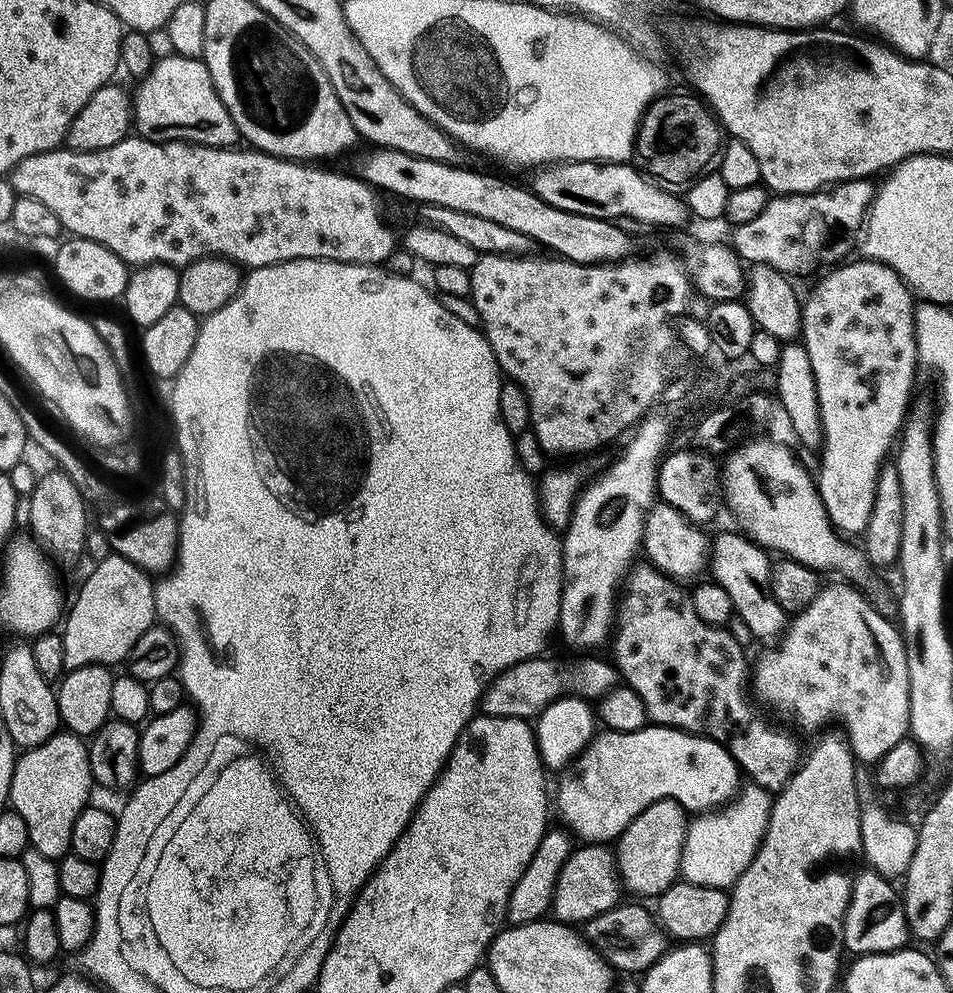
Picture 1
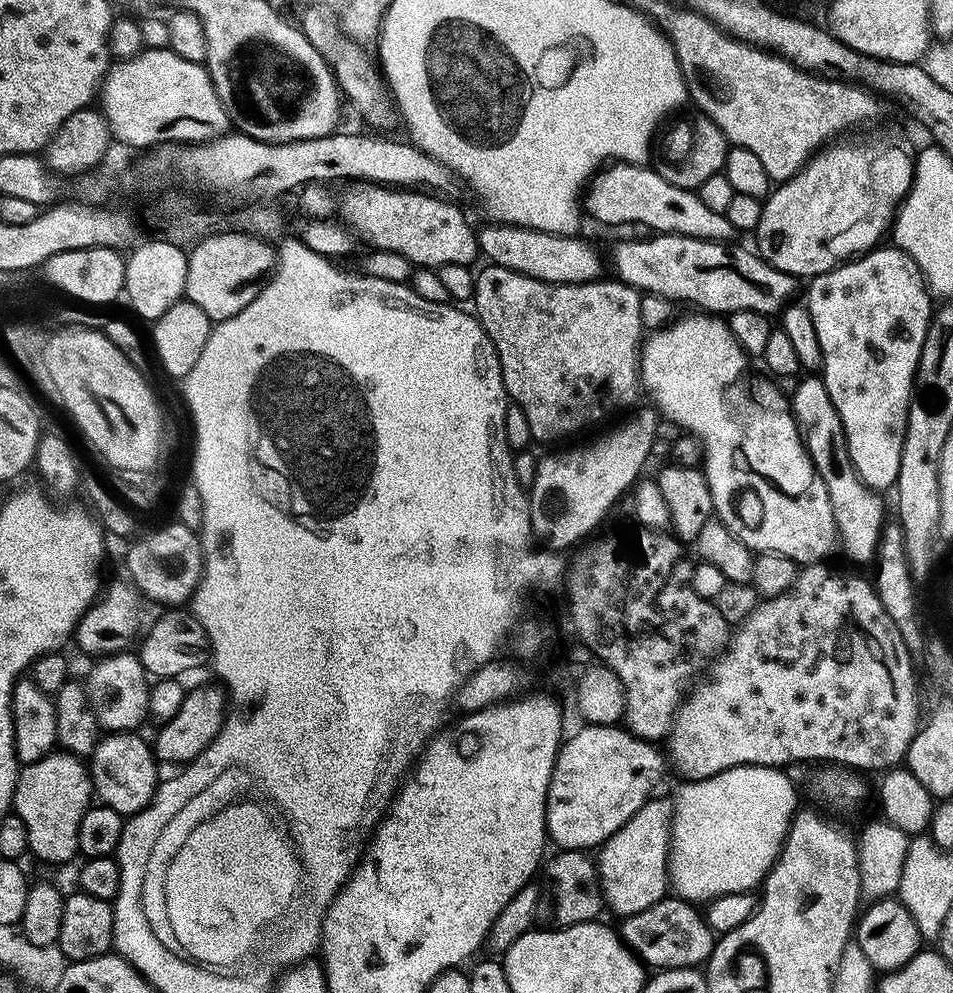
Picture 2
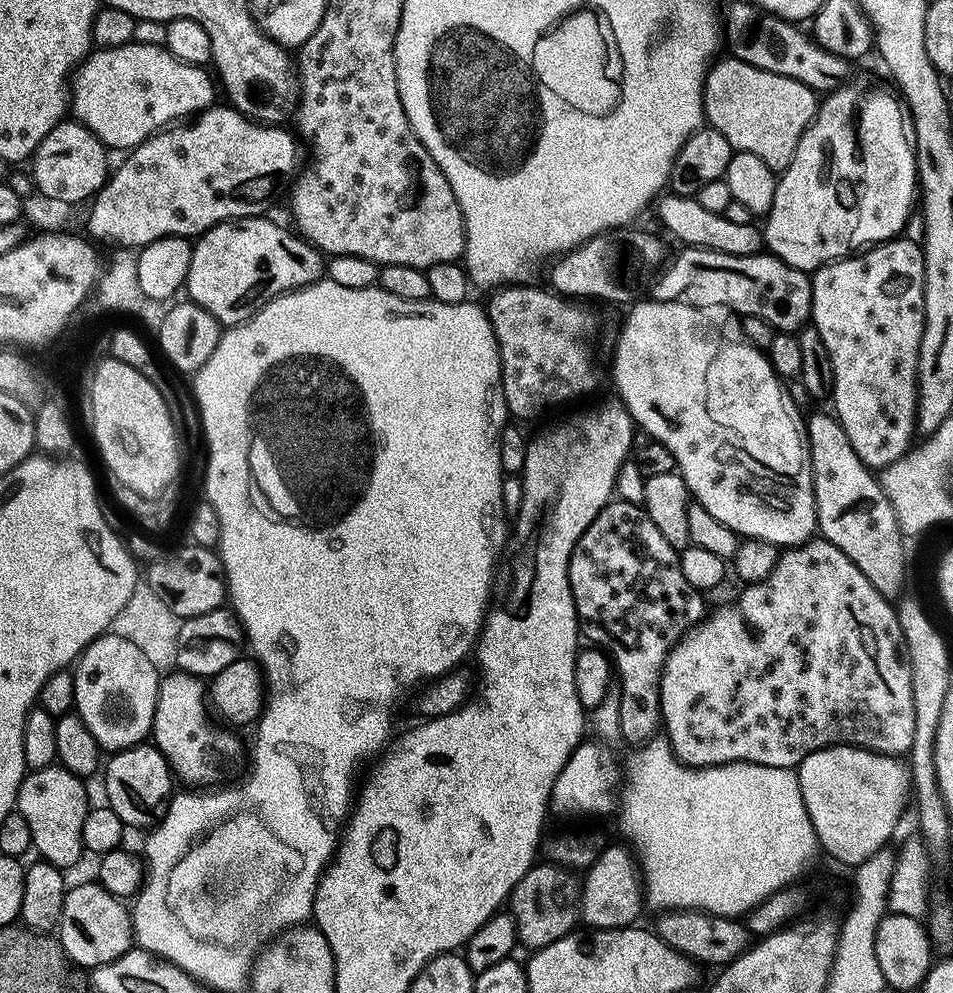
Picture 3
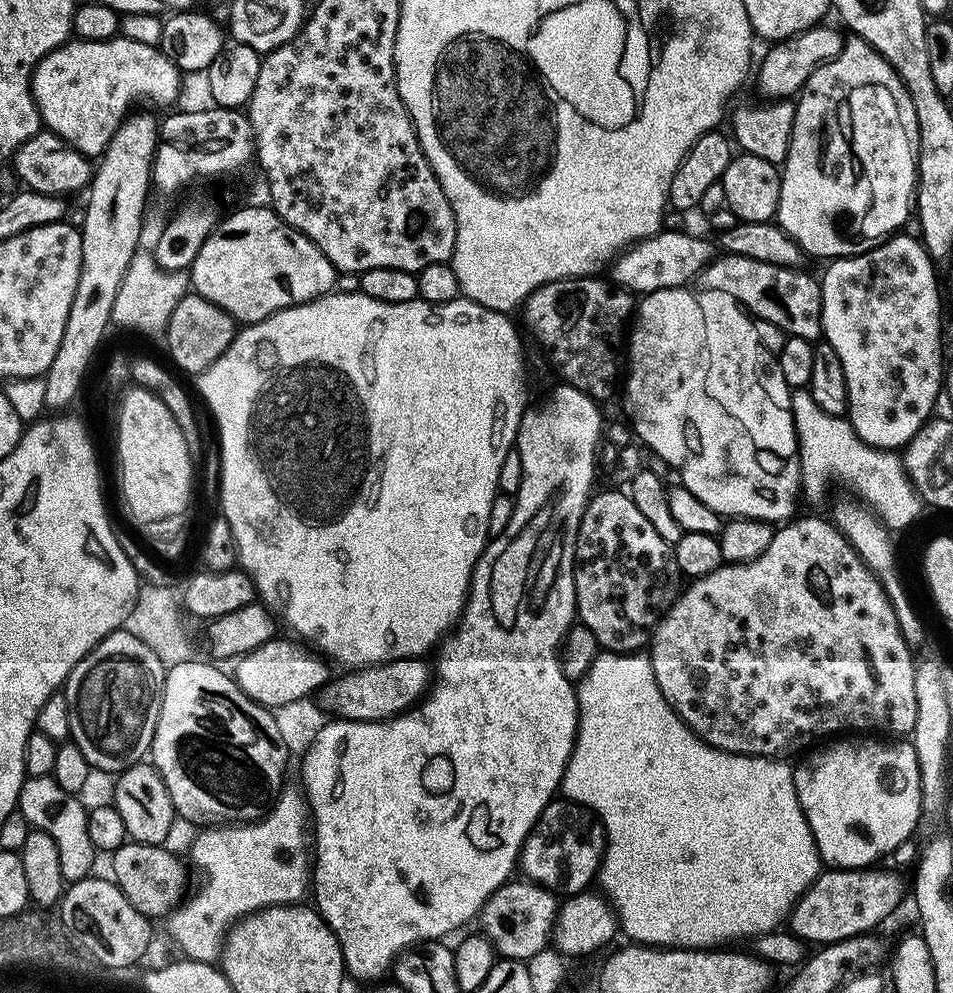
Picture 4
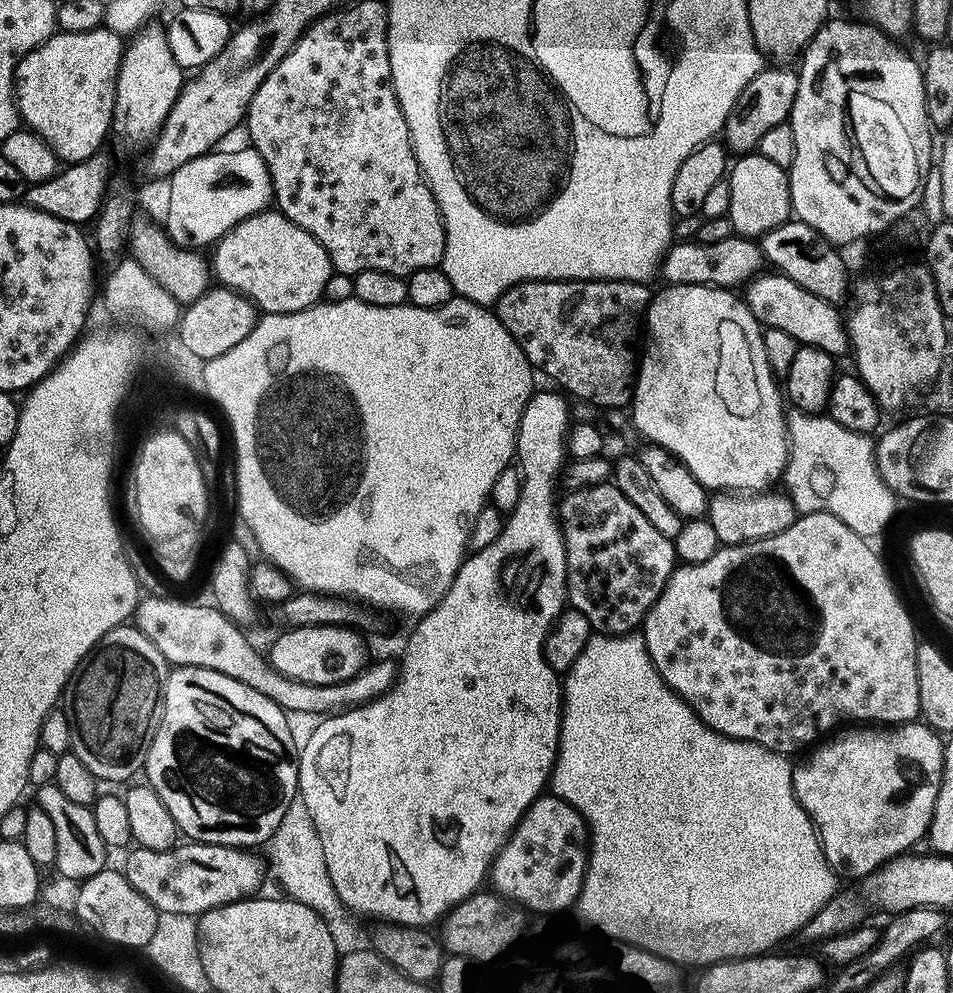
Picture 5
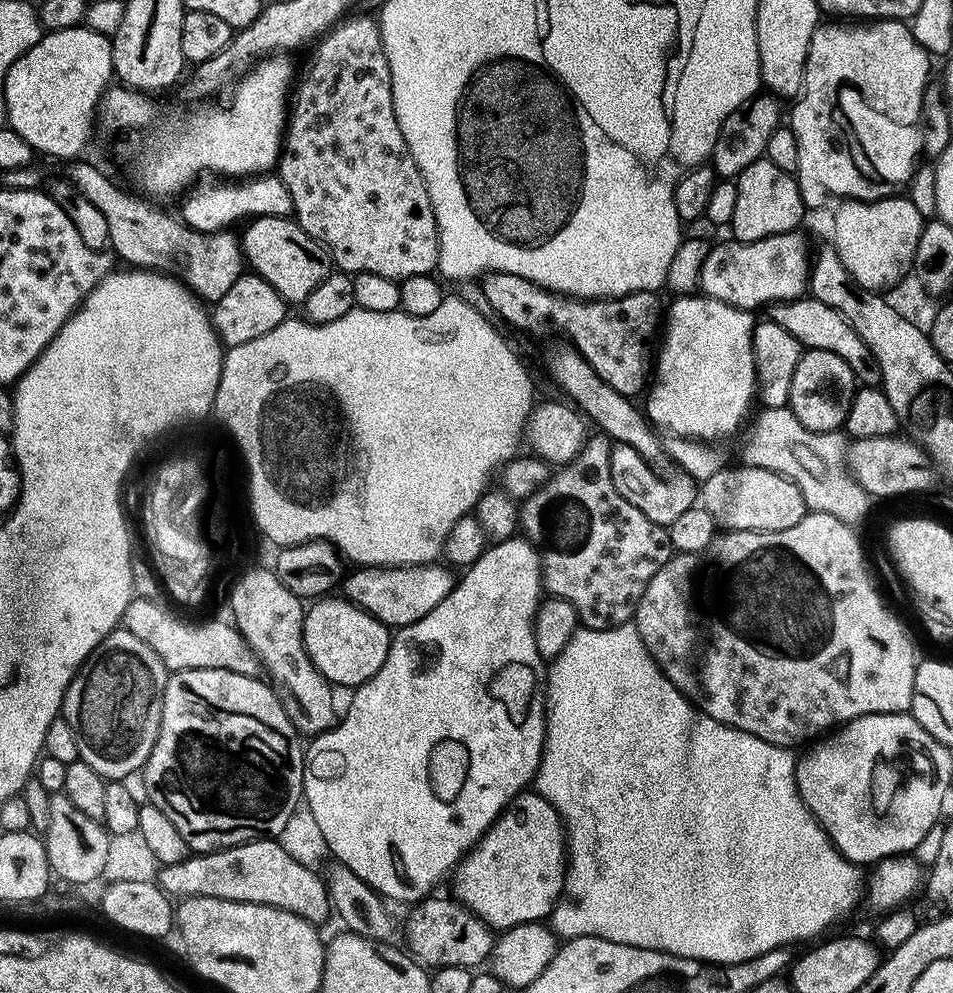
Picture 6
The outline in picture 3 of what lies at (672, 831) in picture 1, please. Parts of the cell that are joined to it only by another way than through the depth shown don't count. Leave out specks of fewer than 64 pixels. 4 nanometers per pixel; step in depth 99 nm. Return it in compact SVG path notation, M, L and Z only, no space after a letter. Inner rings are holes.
M605 847L595 864L587 869L585 876L588 877L582 880L578 912L583 923L584 920L588 923L589 929L631 928L639 921L636 919L640 916L640 907L645 907L646 897L641 877L634 867L633 855L627 847L624 848ZM632 864L634 869L632 869Z

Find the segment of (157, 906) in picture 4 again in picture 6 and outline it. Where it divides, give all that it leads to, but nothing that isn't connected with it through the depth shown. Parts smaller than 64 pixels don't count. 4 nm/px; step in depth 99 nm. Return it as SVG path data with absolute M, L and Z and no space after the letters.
M265 838L217 852L185 855L176 864L165 864L159 869L158 883L172 898L210 895L234 902L258 903L300 915L312 925L320 926L330 915L331 901L325 881L318 880L311 872L307 865L286 854L279 839Z

